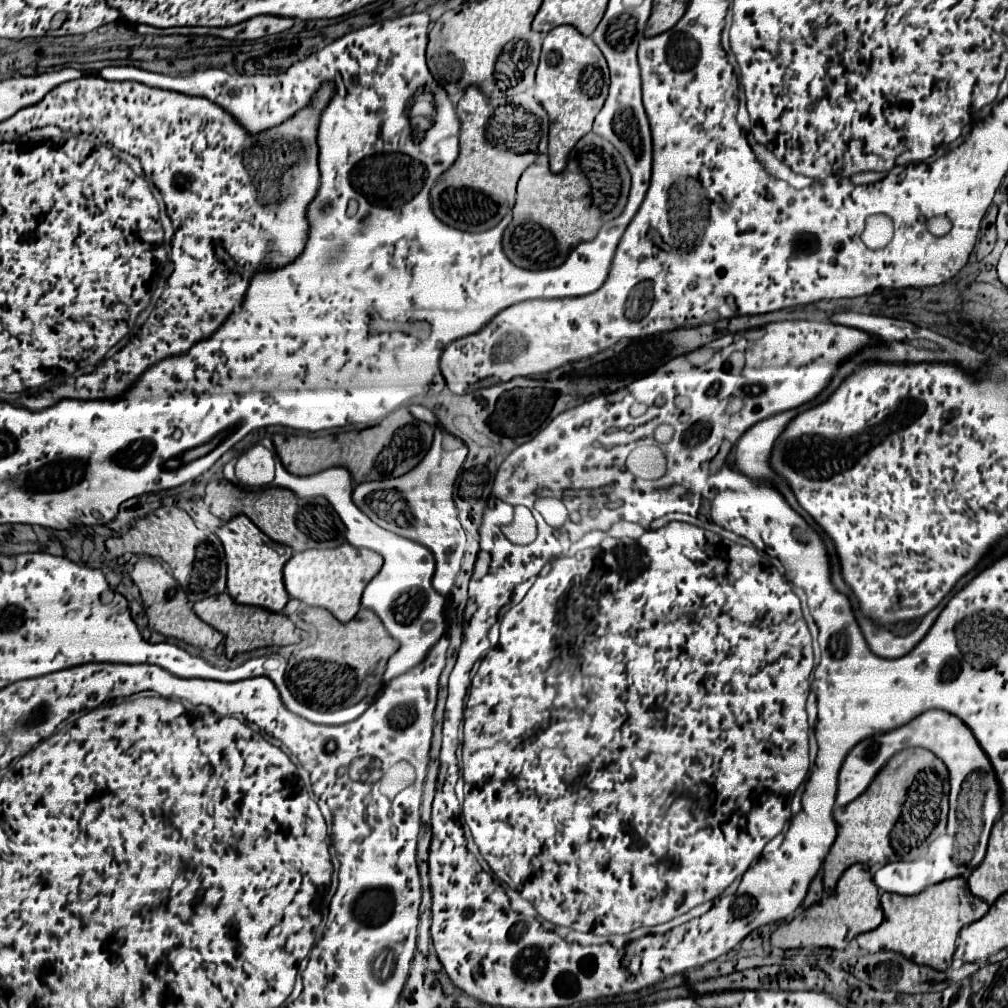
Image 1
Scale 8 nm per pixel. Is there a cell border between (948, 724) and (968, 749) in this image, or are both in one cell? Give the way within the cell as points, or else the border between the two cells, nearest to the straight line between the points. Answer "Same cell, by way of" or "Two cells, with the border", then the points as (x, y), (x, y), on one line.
Same cell, by way of (960, 736)

